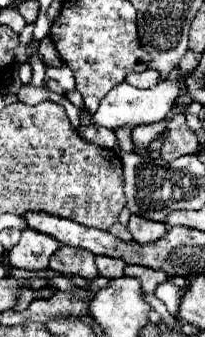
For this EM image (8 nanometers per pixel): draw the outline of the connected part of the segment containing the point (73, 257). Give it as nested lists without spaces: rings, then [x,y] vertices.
[[[69,245],[59,247],[59,253],[53,255],[53,259],[49,261],[49,267],[63,273],[75,273],[81,277],[97,277],[95,255]]]

